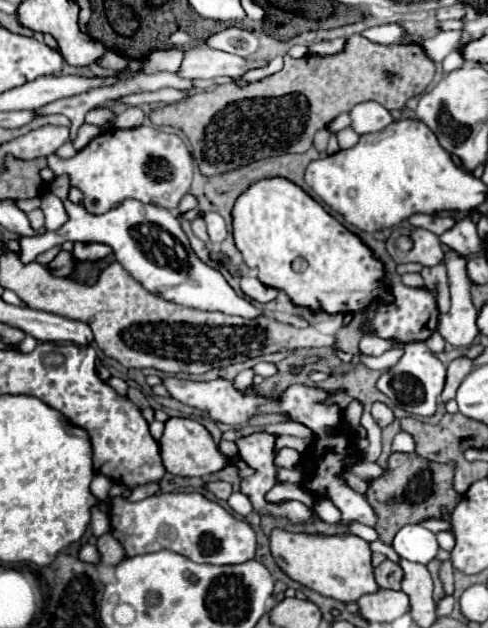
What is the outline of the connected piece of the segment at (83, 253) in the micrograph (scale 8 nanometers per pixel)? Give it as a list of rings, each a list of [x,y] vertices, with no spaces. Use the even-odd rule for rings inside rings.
[[[77,242],[75,248],[73,248],[73,258],[77,262],[99,260],[99,258],[105,258],[109,252],[111,252],[111,248],[105,246],[105,244],[83,244],[83,242]]]

